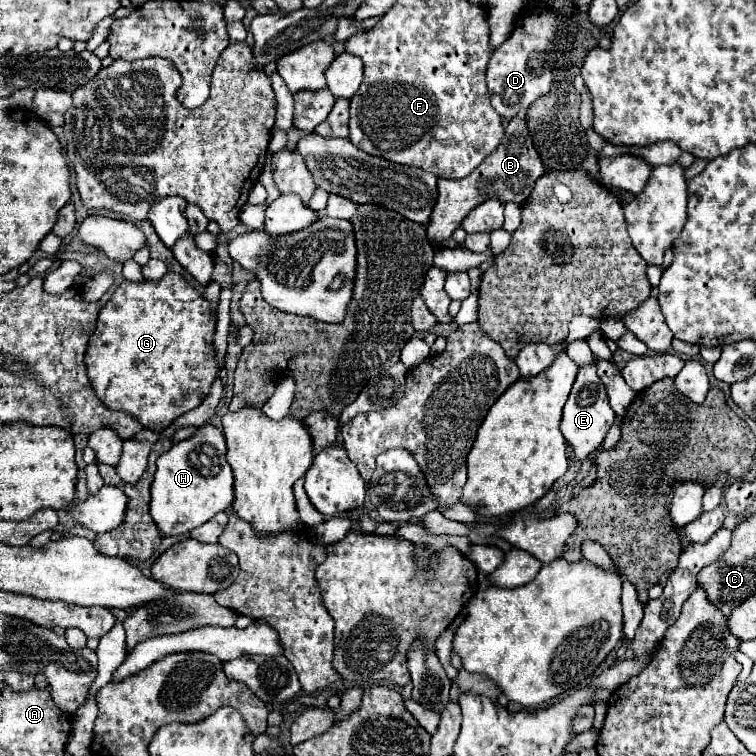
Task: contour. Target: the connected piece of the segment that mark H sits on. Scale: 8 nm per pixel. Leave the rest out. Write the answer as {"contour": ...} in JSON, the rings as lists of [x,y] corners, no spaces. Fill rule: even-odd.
{"contour":[[[207,423],[203,427],[197,427],[197,433],[185,441],[175,443],[167,453],[163,453],[157,459],[157,471],[155,479],[151,483],[151,517],[157,523],[157,529],[161,535],[183,535],[191,529],[207,523],[211,517],[215,517],[221,511],[227,511],[233,501],[233,469],[229,467],[225,459],[225,437],[223,433]]]}

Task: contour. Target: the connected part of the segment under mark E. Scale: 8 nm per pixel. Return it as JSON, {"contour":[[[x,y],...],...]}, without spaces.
{"contour":[[[595,363],[581,367],[577,373],[577,379],[573,383],[571,395],[563,407],[563,417],[561,417],[561,433],[563,433],[565,441],[573,447],[575,457],[579,461],[583,461],[591,451],[595,451],[601,445],[601,441],[605,439],[607,431],[611,429],[615,417],[617,415],[607,401],[605,387],[603,387],[597,371],[595,371]]]}

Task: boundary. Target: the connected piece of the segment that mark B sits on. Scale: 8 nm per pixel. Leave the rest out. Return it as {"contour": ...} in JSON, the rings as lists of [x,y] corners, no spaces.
{"contour":[[[517,117],[511,119],[509,125],[505,127],[505,135],[503,135],[499,147],[471,175],[467,175],[465,179],[457,179],[457,181],[451,181],[451,179],[437,181],[439,197],[433,207],[431,221],[425,227],[429,241],[433,241],[435,245],[441,245],[443,241],[451,239],[453,231],[461,227],[461,221],[465,219],[465,215],[487,199],[495,197],[505,203],[513,201],[513,203],[521,205],[529,197],[535,181],[543,173],[545,173],[545,167],[539,159],[539,153],[533,149],[525,121],[517,119]]]}

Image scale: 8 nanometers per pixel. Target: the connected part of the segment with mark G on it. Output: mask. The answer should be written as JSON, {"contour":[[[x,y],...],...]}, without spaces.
{"contour":[[[167,273],[159,281],[123,281],[99,311],[97,329],[85,353],[85,367],[93,391],[109,407],[127,411],[141,421],[143,427],[163,431],[177,417],[201,405],[217,375],[213,355],[215,321],[211,319],[209,301],[203,299],[181,275]]]}

